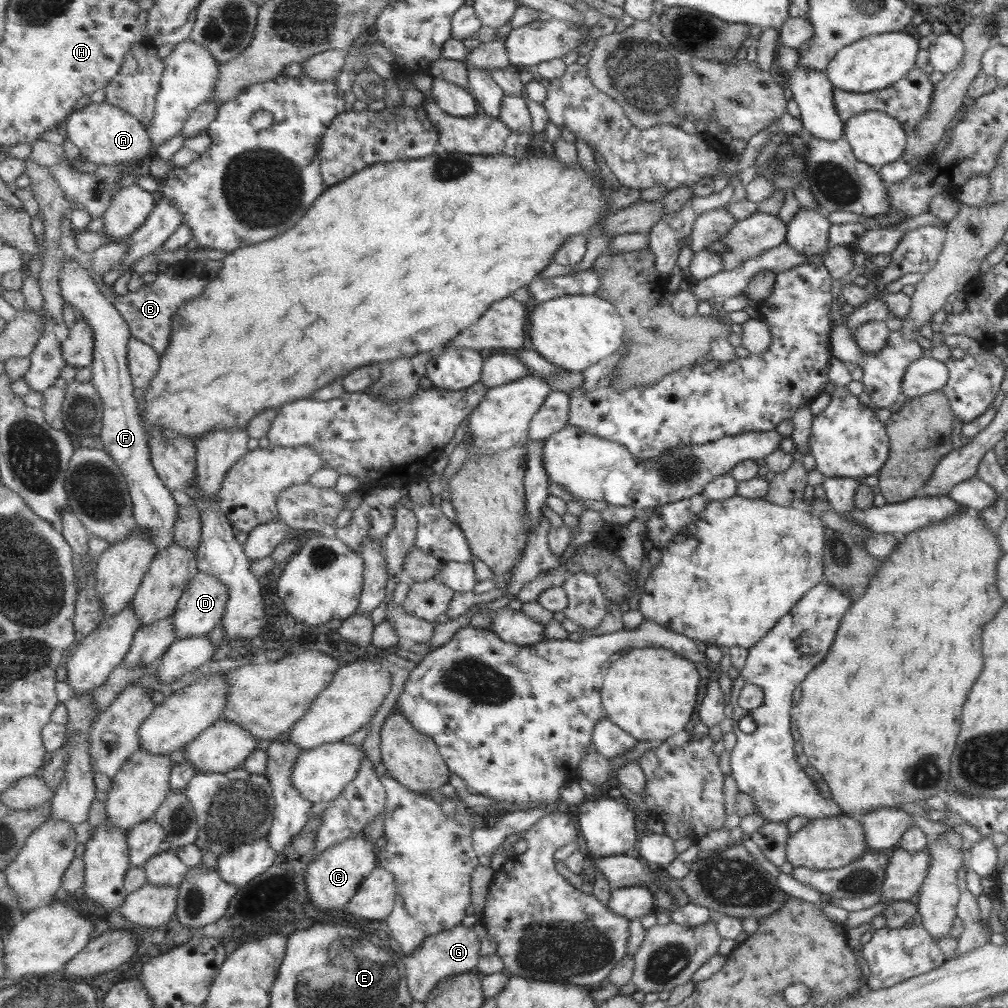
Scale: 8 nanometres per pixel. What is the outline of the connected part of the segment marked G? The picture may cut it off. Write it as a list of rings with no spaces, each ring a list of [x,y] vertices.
[[[459,925],[457,929],[428,937],[420,950],[414,955],[406,956],[409,985],[414,998],[425,1003],[445,978],[477,971],[483,958],[481,949],[482,944],[481,939],[478,938],[478,932],[468,926]]]

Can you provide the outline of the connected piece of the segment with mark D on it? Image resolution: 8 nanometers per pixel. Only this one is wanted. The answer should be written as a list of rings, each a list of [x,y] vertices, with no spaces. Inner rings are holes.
[[[204,571],[198,573],[173,616],[179,638],[209,635],[223,622],[230,597],[224,581]]]

